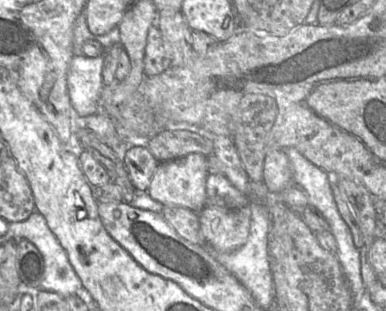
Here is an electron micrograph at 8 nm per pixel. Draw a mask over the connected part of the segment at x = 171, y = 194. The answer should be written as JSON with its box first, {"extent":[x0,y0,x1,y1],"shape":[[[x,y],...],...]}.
{"extent":[147,153,208,213],"shape":[[[192,153],[185,157],[161,162],[151,179],[147,194],[155,201],[165,205],[185,207],[199,213],[208,202],[206,178],[208,176],[206,156]]]}

